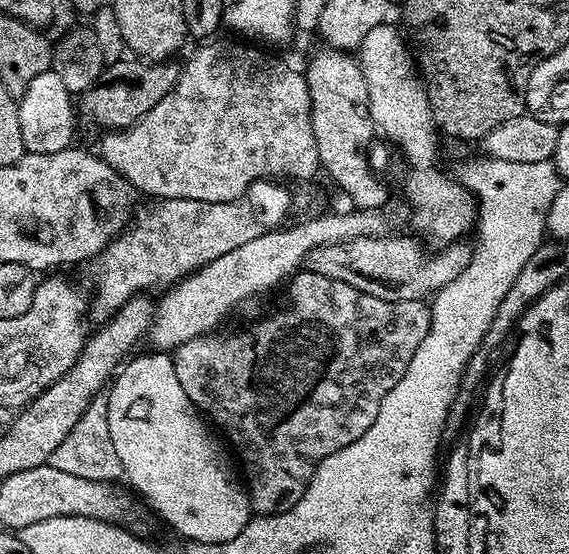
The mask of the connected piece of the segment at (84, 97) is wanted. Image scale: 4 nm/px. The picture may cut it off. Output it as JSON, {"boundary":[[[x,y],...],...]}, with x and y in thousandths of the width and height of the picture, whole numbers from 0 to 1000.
{"boundary":[[[306,108],[288,112],[251,114],[251,126],[243,141],[243,152],[207,150],[206,144],[188,135],[178,143],[178,148],[160,157],[146,168],[141,177],[141,199],[151,204],[151,213],[158,220],[167,220],[172,227],[181,227],[181,236],[221,235],[227,227],[236,227],[255,206],[281,181],[290,170],[299,170],[302,159],[313,148],[316,132],[315,114]]]}

